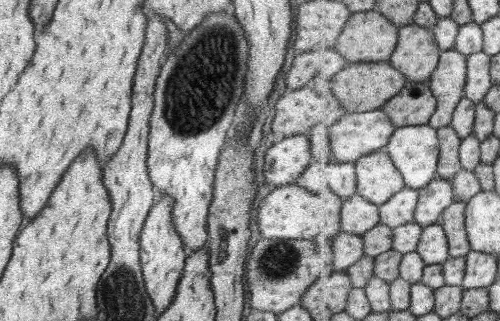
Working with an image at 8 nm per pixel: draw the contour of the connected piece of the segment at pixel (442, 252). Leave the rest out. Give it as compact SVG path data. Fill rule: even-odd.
M441 222L426 227L419 251L429 265L444 264L452 258L450 237Z

